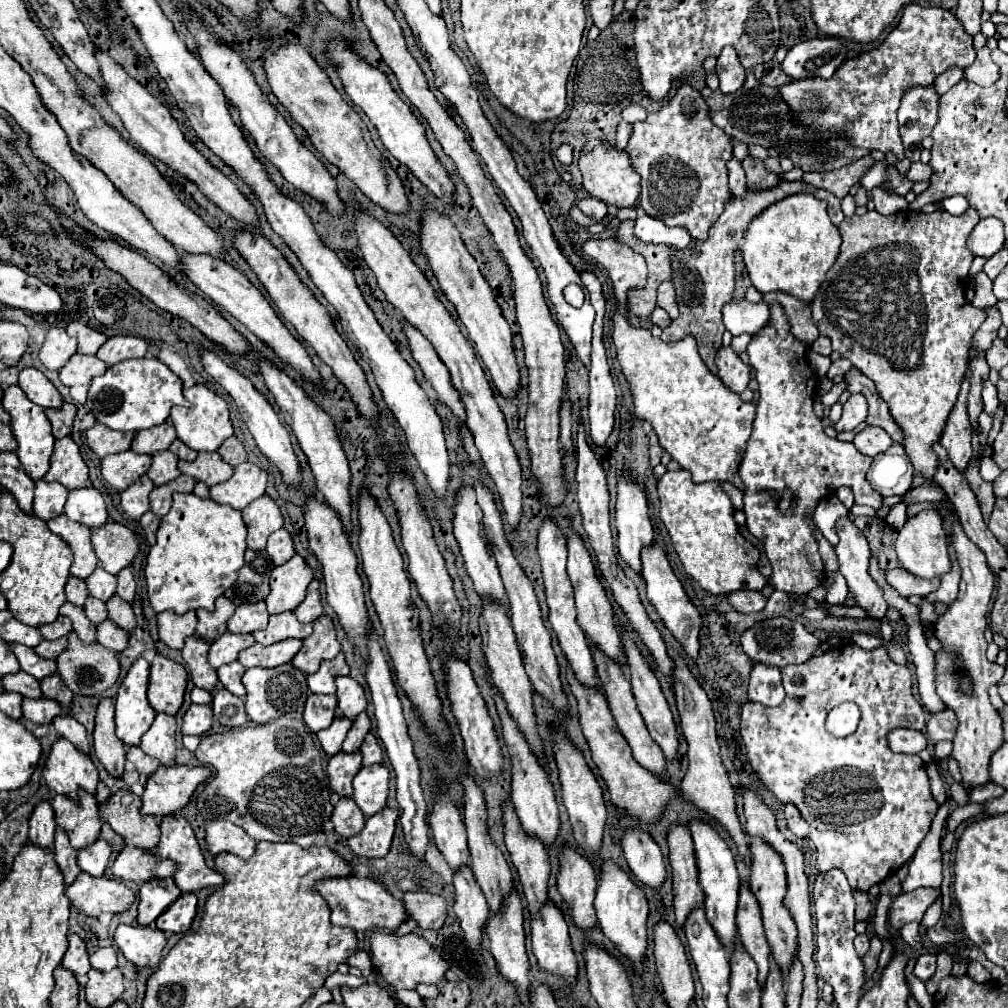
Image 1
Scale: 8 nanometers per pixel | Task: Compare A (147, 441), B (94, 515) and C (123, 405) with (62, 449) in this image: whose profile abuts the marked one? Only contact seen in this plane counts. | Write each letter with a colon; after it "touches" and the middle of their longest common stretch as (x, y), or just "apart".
A: apart
B: touches (79, 487)
C: apart

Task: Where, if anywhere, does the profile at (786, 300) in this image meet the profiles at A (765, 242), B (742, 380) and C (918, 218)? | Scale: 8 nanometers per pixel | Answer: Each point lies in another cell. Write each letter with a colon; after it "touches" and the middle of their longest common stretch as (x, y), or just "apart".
A: touches (788, 293)
B: apart
C: touches (813, 319)

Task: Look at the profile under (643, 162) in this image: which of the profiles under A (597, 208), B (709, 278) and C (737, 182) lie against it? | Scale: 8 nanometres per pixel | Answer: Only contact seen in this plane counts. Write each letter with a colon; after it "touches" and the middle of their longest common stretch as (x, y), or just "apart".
A: apart
B: touches (714, 222)
C: touches (727, 176)

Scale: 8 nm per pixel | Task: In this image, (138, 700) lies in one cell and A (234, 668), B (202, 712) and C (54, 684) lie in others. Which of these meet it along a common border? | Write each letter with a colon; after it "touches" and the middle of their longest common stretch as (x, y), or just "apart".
A: apart
B: apart
C: apart

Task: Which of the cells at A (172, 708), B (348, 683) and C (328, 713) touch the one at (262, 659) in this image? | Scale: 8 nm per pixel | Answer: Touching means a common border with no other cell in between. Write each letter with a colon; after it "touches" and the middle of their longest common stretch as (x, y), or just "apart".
A: apart
B: apart
C: apart

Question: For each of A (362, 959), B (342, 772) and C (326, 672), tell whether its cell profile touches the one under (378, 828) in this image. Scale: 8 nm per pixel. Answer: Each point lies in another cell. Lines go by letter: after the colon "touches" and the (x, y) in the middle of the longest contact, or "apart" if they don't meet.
A: apart
B: apart
C: apart

